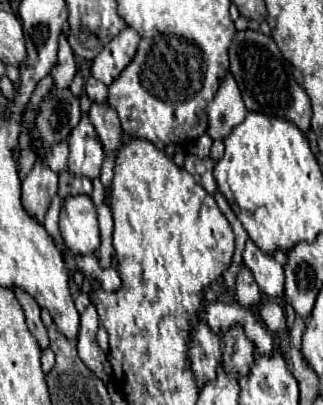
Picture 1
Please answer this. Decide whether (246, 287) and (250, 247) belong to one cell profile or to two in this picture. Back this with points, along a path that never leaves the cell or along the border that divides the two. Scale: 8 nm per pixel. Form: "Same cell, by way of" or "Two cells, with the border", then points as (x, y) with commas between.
Two cells, with the border (242, 265), (245, 265), (253, 274), (253, 278), (264, 298)

